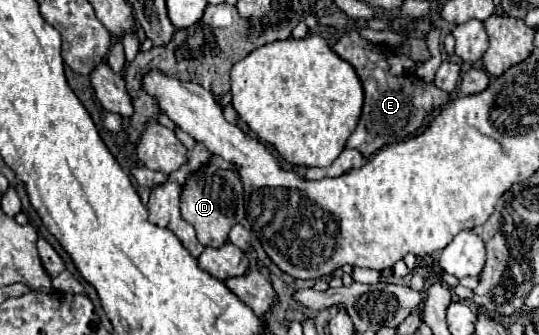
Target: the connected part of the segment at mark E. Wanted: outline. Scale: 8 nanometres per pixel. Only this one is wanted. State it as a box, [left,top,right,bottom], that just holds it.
[333,28,449,158]

